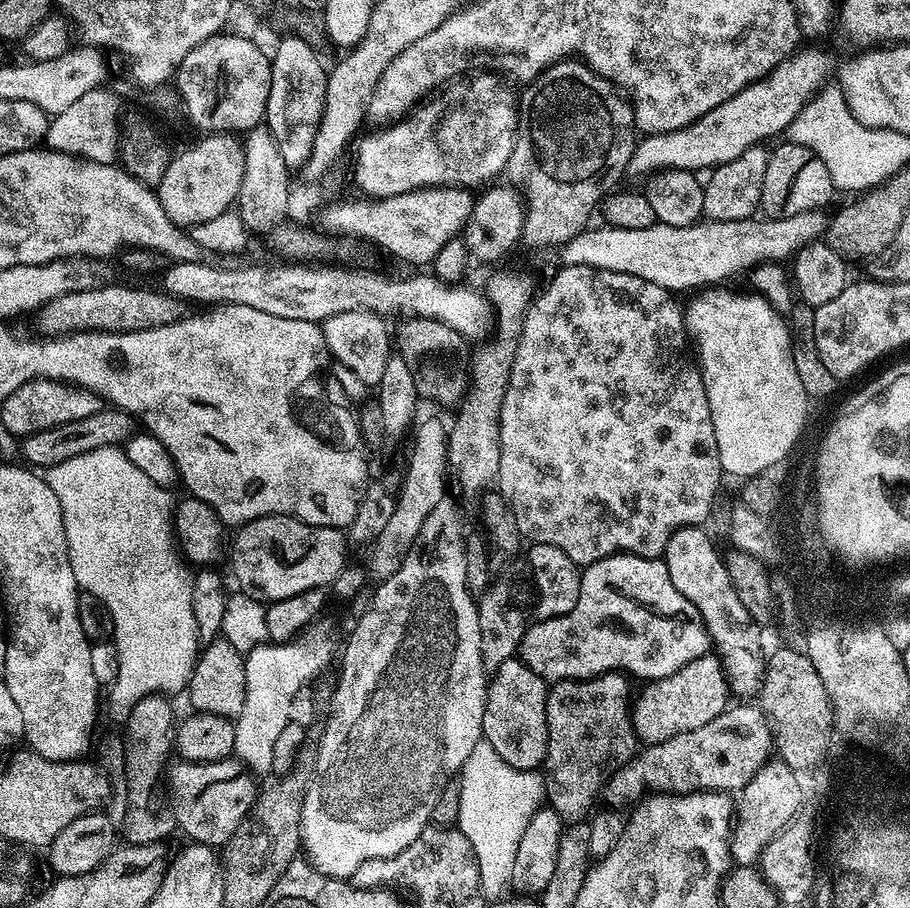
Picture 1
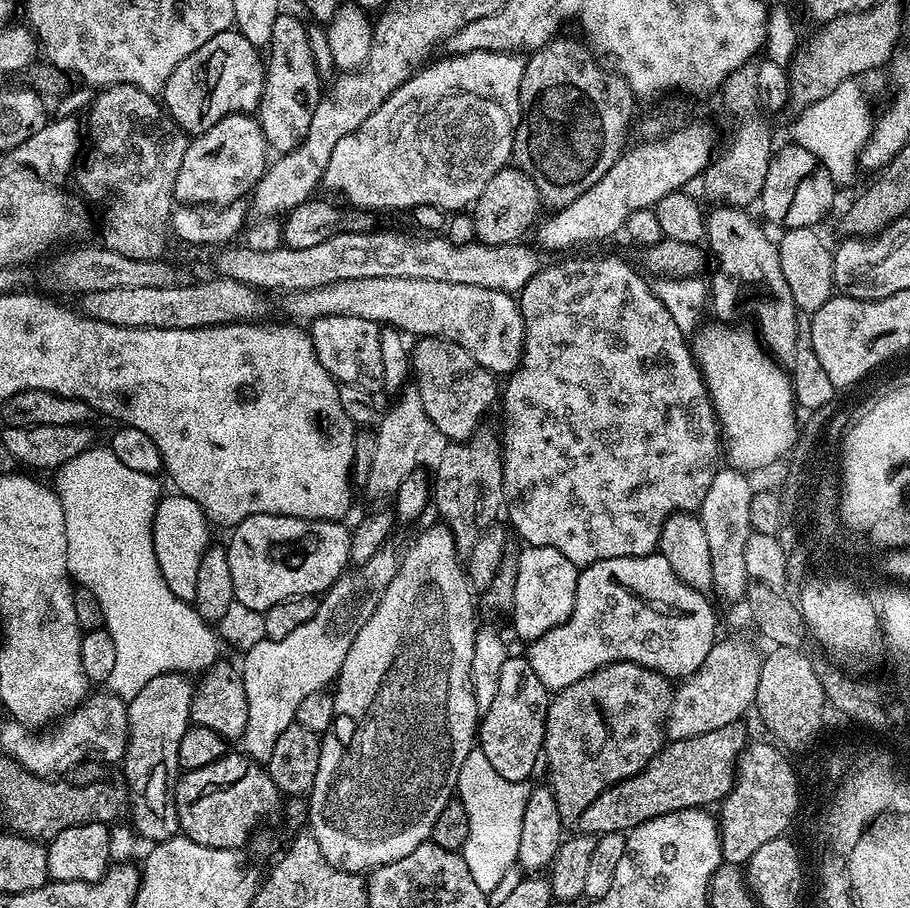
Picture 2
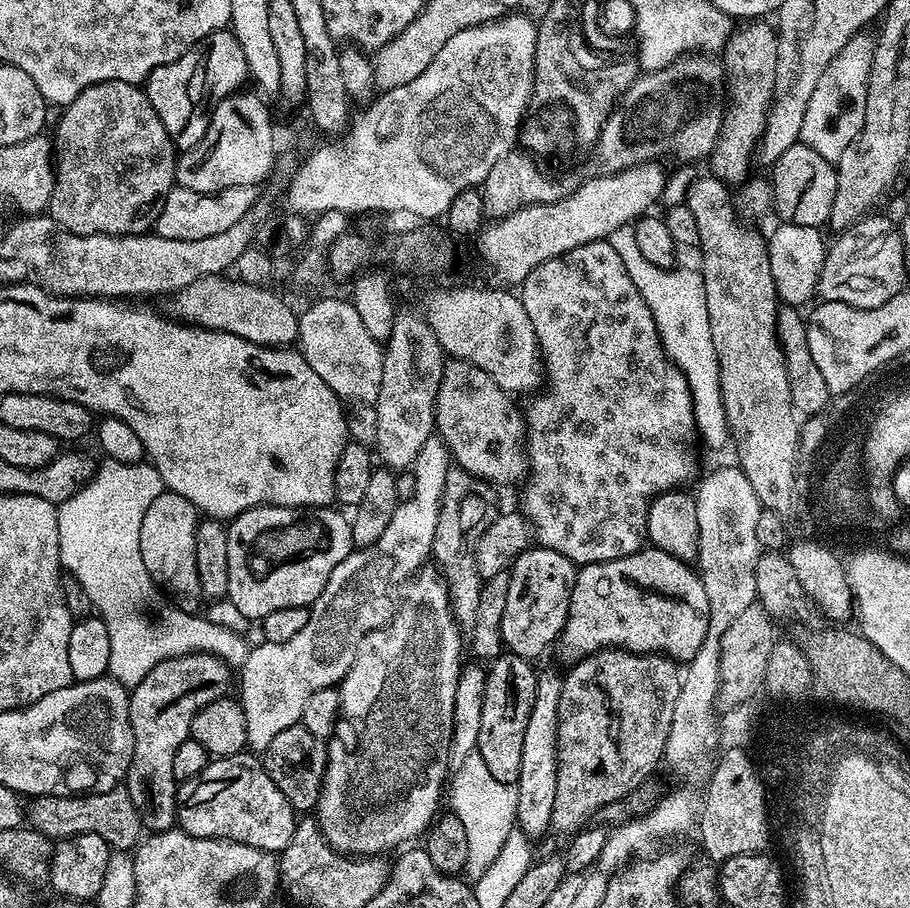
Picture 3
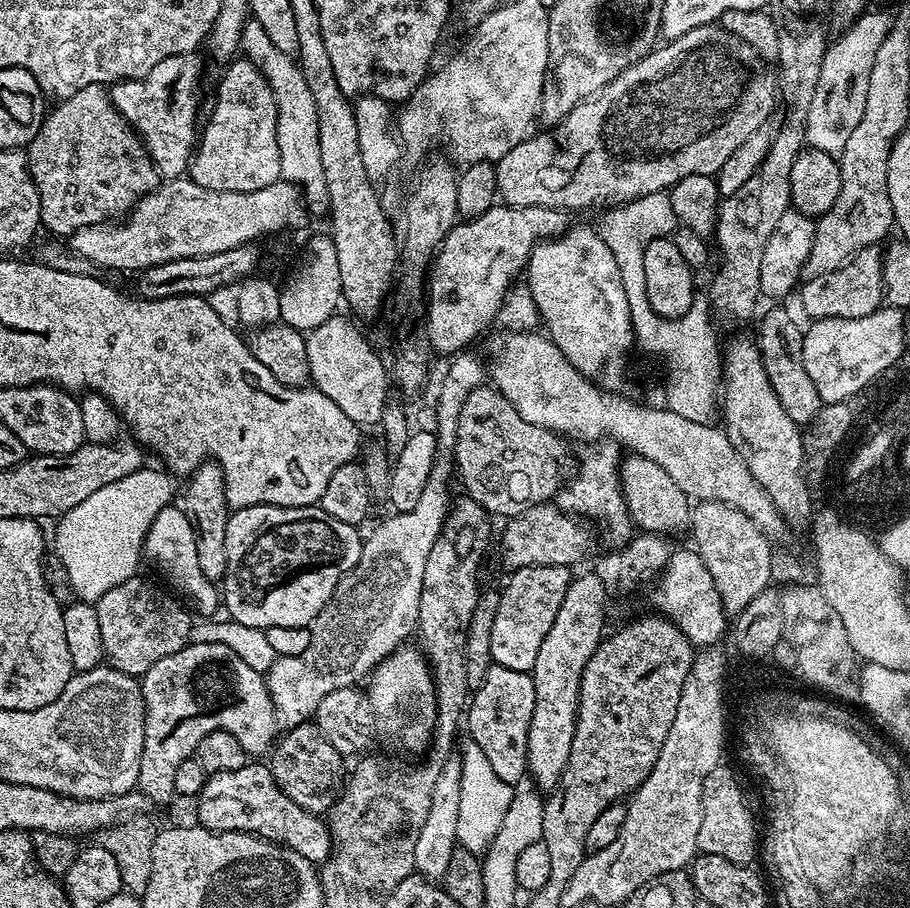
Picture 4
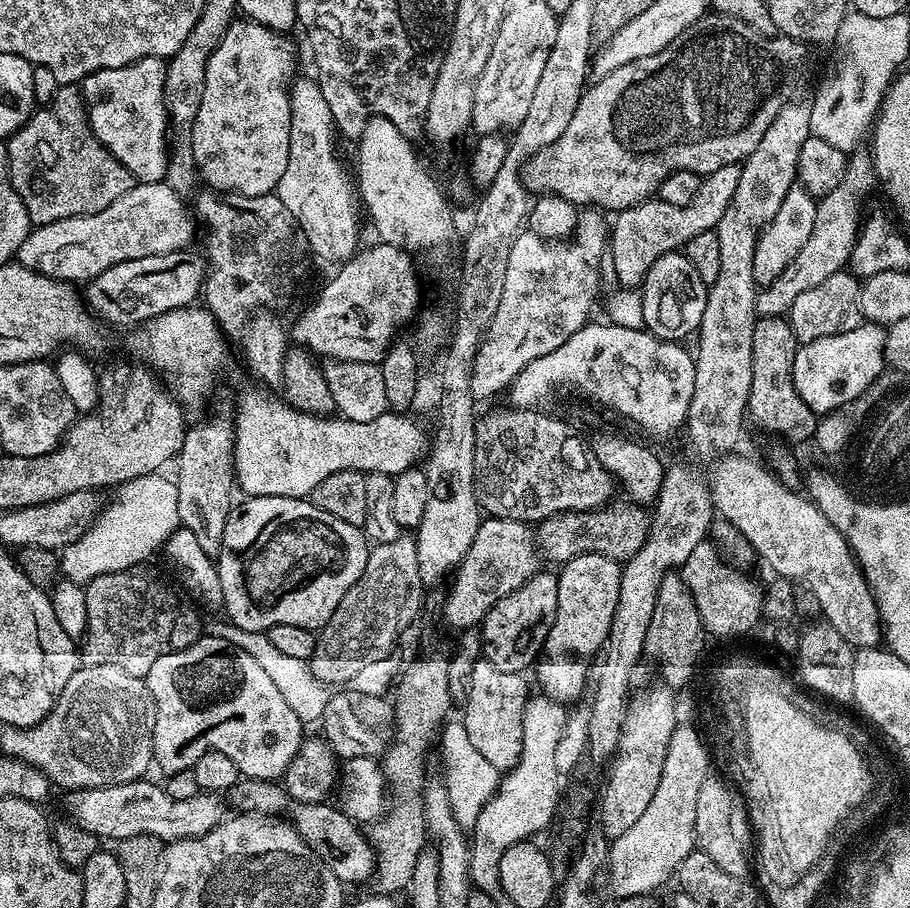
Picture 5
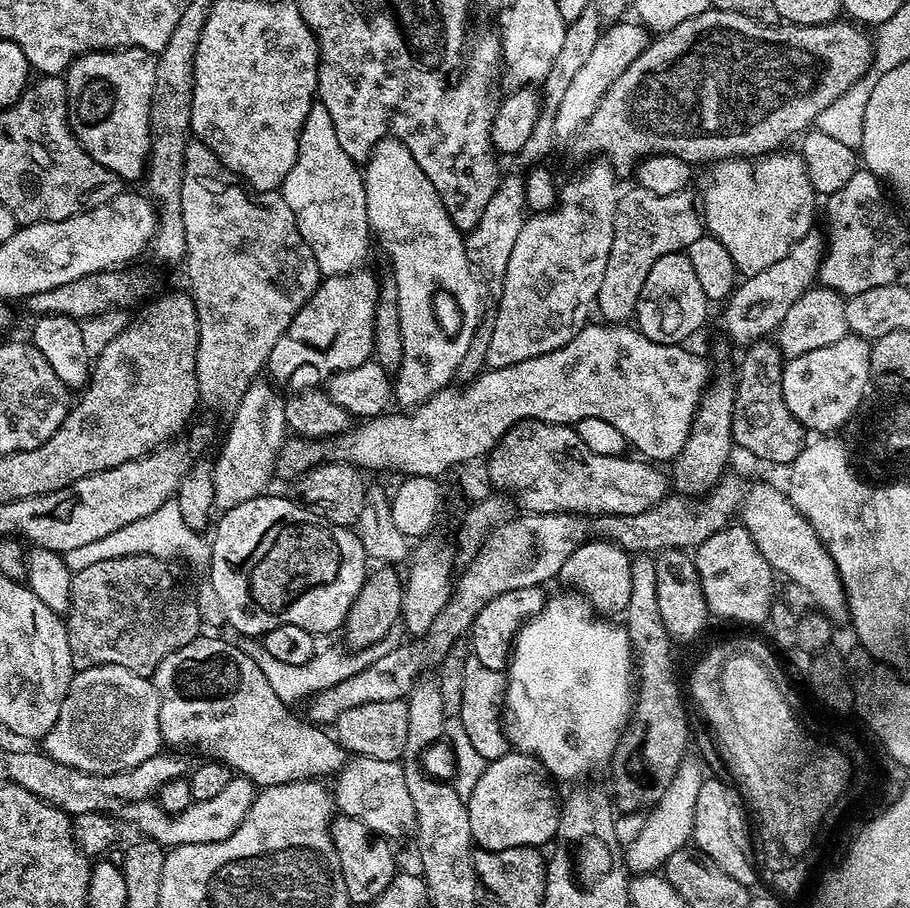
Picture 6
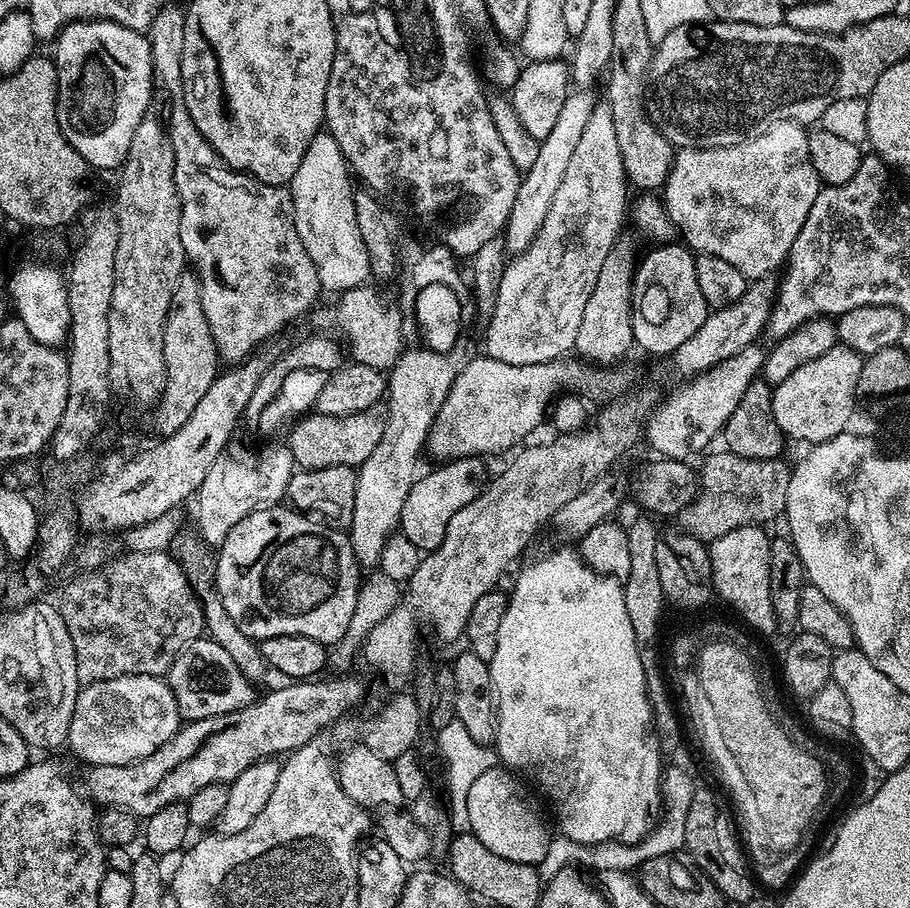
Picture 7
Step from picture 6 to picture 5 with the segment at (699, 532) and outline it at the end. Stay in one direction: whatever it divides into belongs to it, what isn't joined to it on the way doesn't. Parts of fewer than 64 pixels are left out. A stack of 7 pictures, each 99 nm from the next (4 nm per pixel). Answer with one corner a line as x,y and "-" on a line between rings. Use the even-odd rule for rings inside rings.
635,502
623,503
614,508
597,508
595,512
559,512
556,516
539,521
534,535
541,557
545,561
557,560
557,565
560,566
582,554
602,554
617,562
634,558
634,554
642,550
642,542
646,542
648,537
650,516

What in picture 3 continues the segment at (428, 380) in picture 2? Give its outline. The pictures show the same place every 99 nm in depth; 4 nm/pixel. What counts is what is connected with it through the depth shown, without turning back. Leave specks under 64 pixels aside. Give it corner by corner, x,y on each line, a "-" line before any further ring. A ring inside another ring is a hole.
455,358
445,363
442,380
434,401
435,431
448,443
447,451
457,467
493,486
516,483
519,485
525,479
528,471
526,452
522,447
525,422
521,409
519,407
516,409
516,404
512,400
515,399
505,392
502,386
498,386
498,382
494,382
494,378
486,374
486,370

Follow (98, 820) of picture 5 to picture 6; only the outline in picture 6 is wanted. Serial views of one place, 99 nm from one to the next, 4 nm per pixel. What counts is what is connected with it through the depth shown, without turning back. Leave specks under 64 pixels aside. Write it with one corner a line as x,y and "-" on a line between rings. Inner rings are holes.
243,774
233,775
230,782
215,798
205,800
193,800
186,810
169,814
160,808
155,799
134,800
127,805
128,816
132,819
134,827
140,831
141,837
156,840
163,844
165,849
171,850
187,844
205,844
206,842
222,842
242,826
242,822
248,817
252,803
258,795
257,785
246,779

